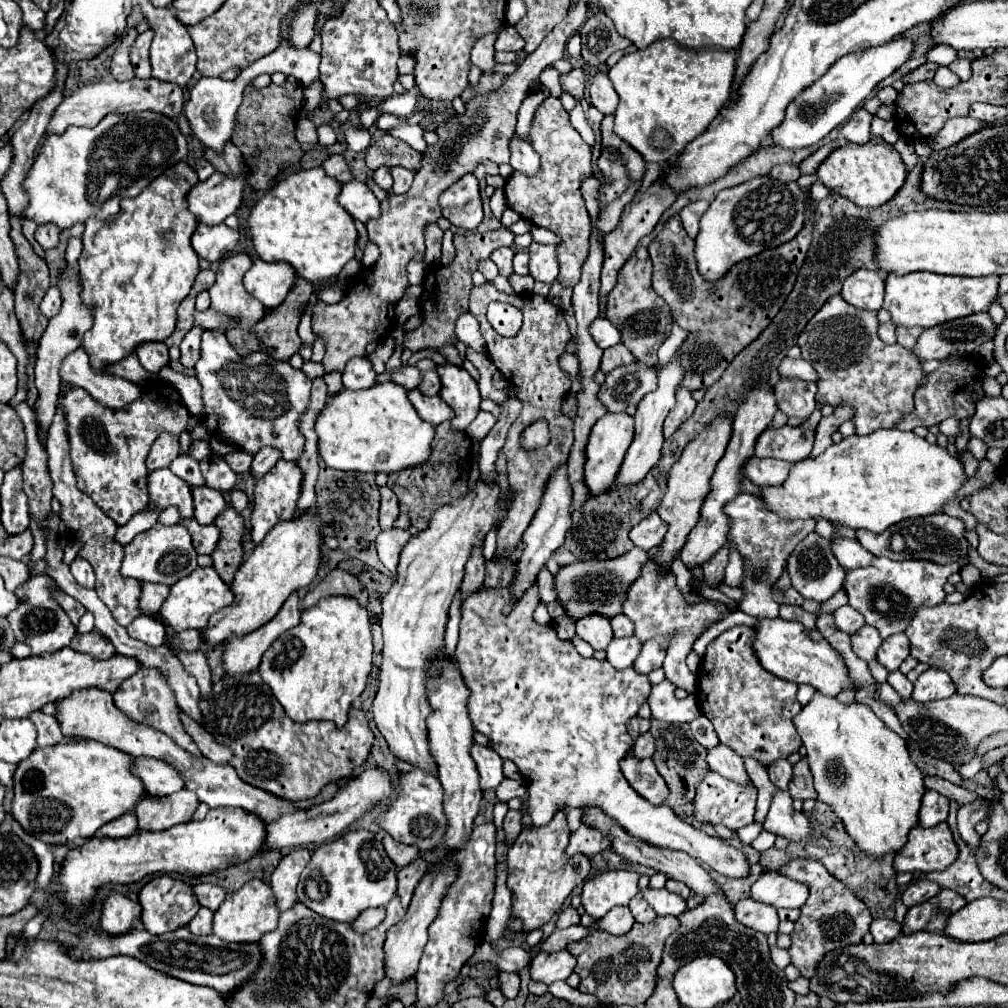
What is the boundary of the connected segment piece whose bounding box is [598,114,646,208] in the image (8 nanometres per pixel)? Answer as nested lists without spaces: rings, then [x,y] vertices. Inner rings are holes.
[[[608,114],[604,116],[604,120],[600,122],[600,130],[602,130],[602,154],[598,158],[598,168],[600,172],[612,180],[610,186],[602,186],[600,188],[600,206],[604,208],[604,204],[616,200],[616,196],[620,192],[624,192],[624,188],[634,182],[634,180],[642,180],[646,164],[644,158],[624,140],[620,140],[614,130],[612,130],[612,122],[614,116]]]

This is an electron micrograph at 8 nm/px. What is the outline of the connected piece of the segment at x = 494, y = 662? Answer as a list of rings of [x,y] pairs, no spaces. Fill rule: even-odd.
[[[536,584],[524,594],[524,600],[516,604],[512,616],[500,616],[506,596],[508,588],[500,592],[488,592],[486,588],[482,588],[462,604],[456,662],[470,690],[468,716],[474,728],[490,738],[492,748],[496,748],[500,758],[512,760],[524,774],[522,778],[530,794],[526,804],[534,826],[548,824],[558,806],[580,808],[584,804],[596,804],[626,832],[632,832],[632,836],[640,836],[642,840],[648,840],[658,848],[688,852],[692,858],[700,860],[726,878],[740,880],[750,876],[750,864],[738,848],[716,836],[706,834],[704,830],[690,826],[688,822],[678,818],[668,806],[648,804],[642,796],[636,796],[636,792],[632,792],[630,784],[624,780],[620,772],[620,760],[634,746],[626,732],[626,722],[636,716],[638,708],[648,700],[648,678],[644,674],[636,674],[634,668],[616,670],[606,660],[582,658],[576,652],[574,644],[564,644],[562,640],[556,640],[556,630],[552,626],[536,624],[532,618],[532,612],[538,606]]]

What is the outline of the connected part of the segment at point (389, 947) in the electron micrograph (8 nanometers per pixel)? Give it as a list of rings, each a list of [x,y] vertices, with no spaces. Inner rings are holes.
[[[452,860],[444,862],[444,868],[436,868],[434,872],[426,872],[424,878],[420,880],[420,884],[414,890],[412,902],[406,910],[406,916],[388,930],[388,938],[384,944],[384,952],[386,952],[386,976],[390,976],[394,982],[404,982],[408,978],[414,976],[414,972],[418,970],[418,962],[422,956],[422,948],[426,946],[428,940],[428,926],[436,920],[440,902],[444,898],[444,894],[448,892],[450,884],[456,880],[456,864]]]

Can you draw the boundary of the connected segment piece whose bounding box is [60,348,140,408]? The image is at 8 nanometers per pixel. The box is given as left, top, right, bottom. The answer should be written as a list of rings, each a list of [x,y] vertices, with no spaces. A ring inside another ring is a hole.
[[[76,348],[64,358],[64,362],[60,364],[60,378],[64,382],[70,382],[72,386],[84,388],[94,400],[108,408],[124,408],[132,400],[140,398],[138,384],[108,372],[96,372],[90,366],[84,348]]]

